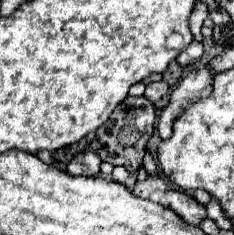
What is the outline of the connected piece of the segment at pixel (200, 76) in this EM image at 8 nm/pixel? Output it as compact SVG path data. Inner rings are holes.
M204 67L202 71L192 71L188 73L170 93L170 101L168 105L162 109L160 113L160 121L158 121L158 135L162 139L172 137L172 125L176 121L176 117L188 107L188 103L196 103L204 97L210 95L212 91L212 73L208 67Z

